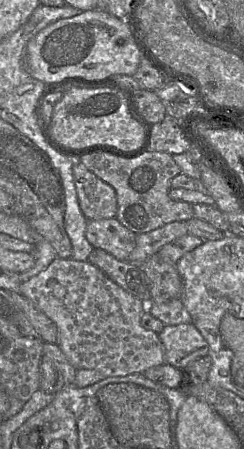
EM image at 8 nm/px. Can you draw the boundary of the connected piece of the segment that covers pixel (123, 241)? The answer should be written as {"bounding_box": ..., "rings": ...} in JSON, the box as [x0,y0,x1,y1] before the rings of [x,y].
{"bounding_box":[86,218,136,261],"rings":[[[116,218],[89,220],[86,238],[94,248],[100,248],[120,261],[129,261],[136,246],[134,232],[124,227]]]}

